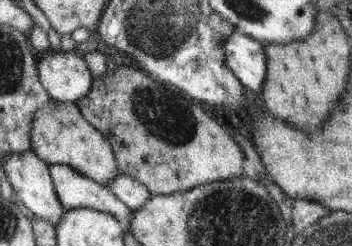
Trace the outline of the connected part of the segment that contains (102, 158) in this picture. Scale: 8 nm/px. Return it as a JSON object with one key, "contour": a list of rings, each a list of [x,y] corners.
{"contour":[[[48,102],[46,106],[38,108],[30,130],[30,140],[32,153],[48,166],[70,166],[102,187],[108,187],[120,174],[108,139],[82,116],[75,103],[61,102],[58,106],[50,106]]]}

